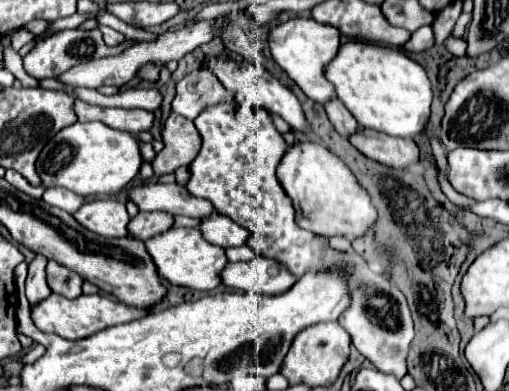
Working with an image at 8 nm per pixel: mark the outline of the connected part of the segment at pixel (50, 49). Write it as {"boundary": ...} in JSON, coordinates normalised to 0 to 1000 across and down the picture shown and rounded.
{"boundary":[[[193,72],[185,77],[122,77],[122,82],[110,82],[102,87],[98,97],[86,97],[79,102],[51,143],[47,143],[47,179],[83,205],[83,199],[110,199],[118,194],[122,184],[138,179],[141,169],[157,164],[157,159],[173,159],[173,153],[185,153],[185,148],[208,148],[208,143],[220,143],[220,138],[236,138],[236,128],[248,128],[251,118],[259,118],[259,102],[244,102],[240,113],[216,123],[208,118],[208,107],[200,102],[200,87]]]}

